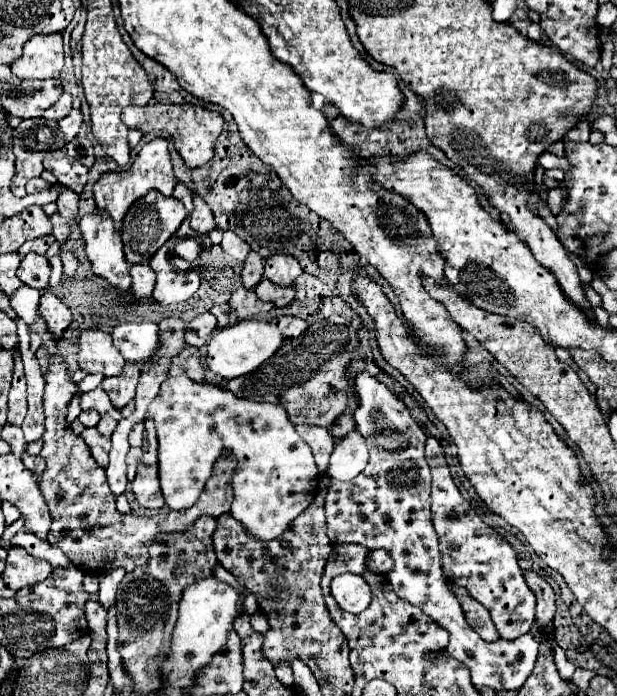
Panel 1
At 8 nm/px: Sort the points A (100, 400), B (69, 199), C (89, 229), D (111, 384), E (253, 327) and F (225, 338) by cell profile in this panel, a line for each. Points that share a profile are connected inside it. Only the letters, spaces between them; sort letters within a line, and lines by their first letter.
A
B
C
D
E F

